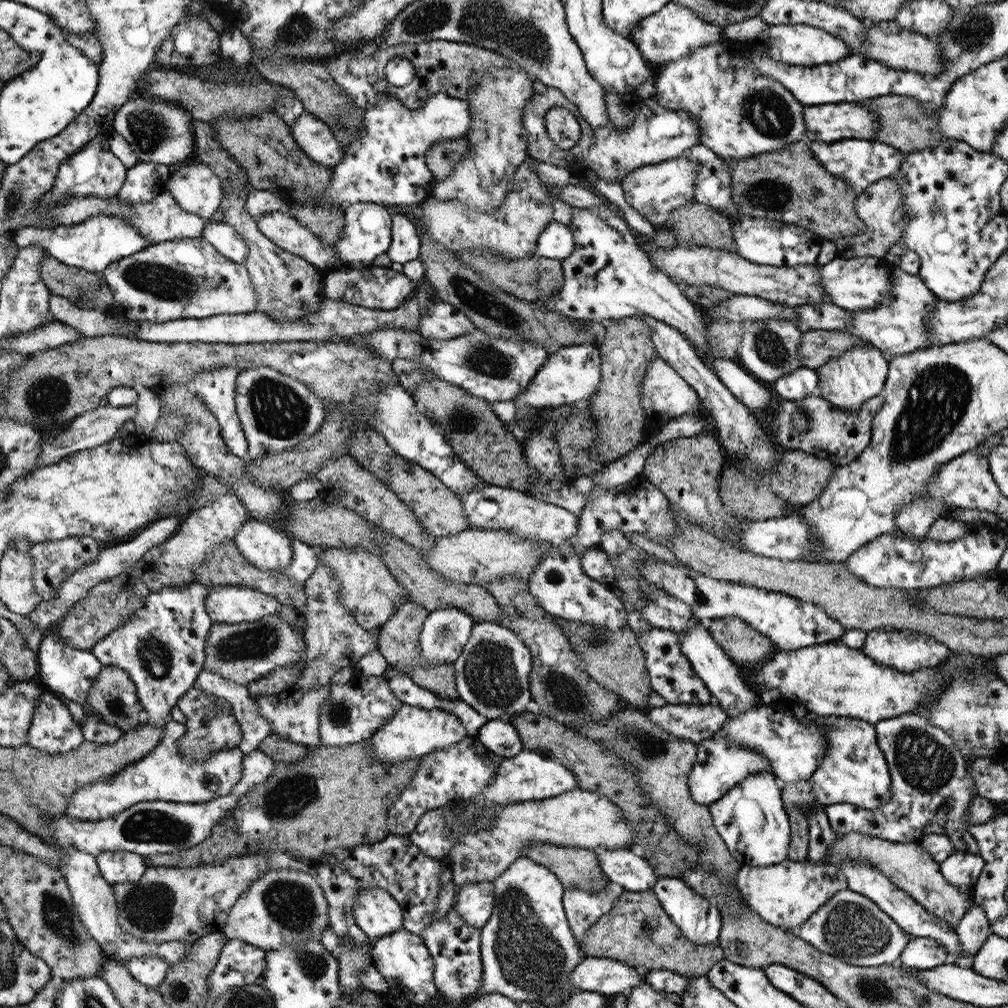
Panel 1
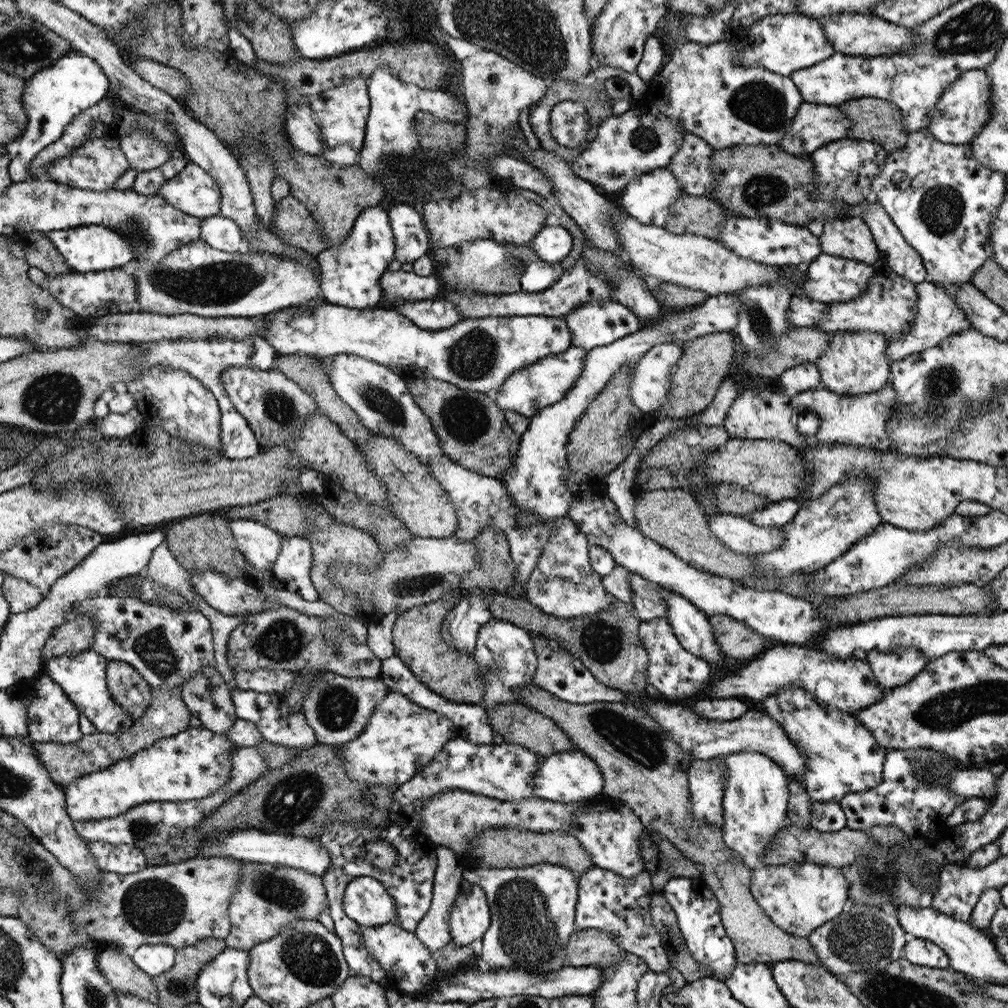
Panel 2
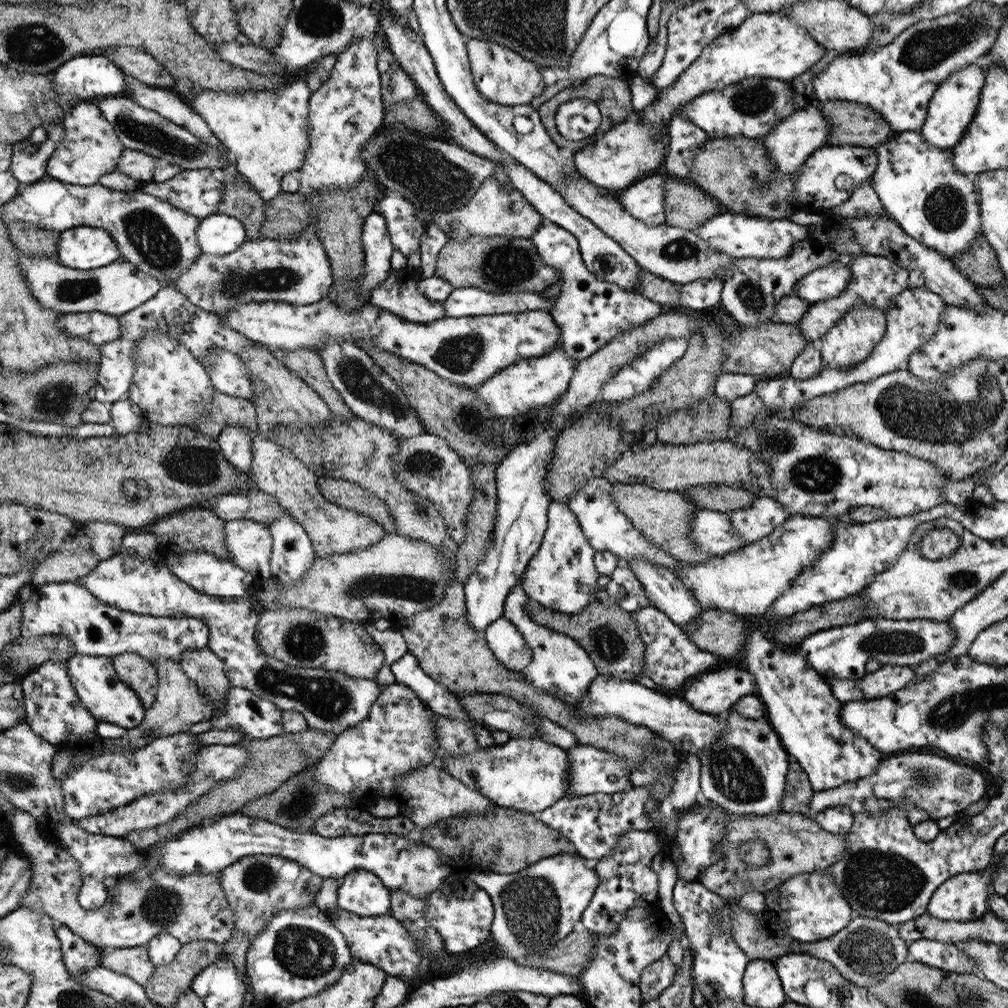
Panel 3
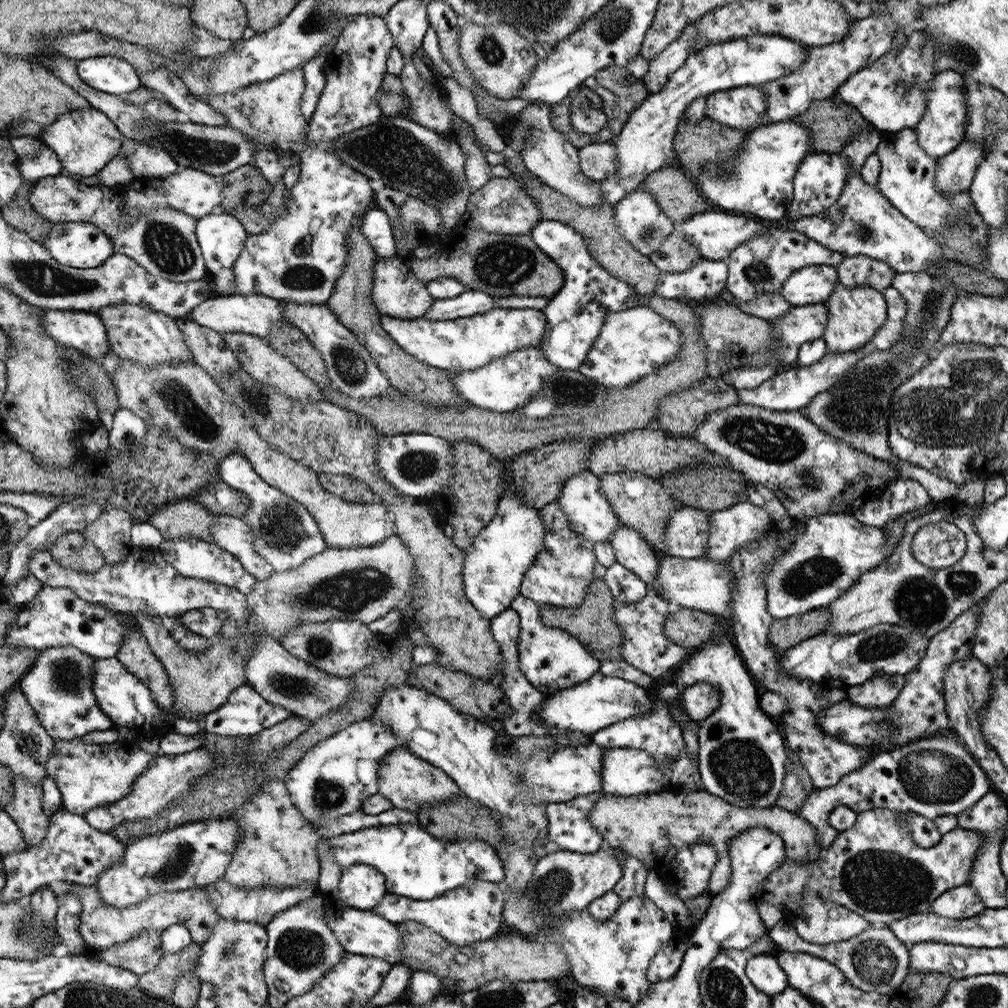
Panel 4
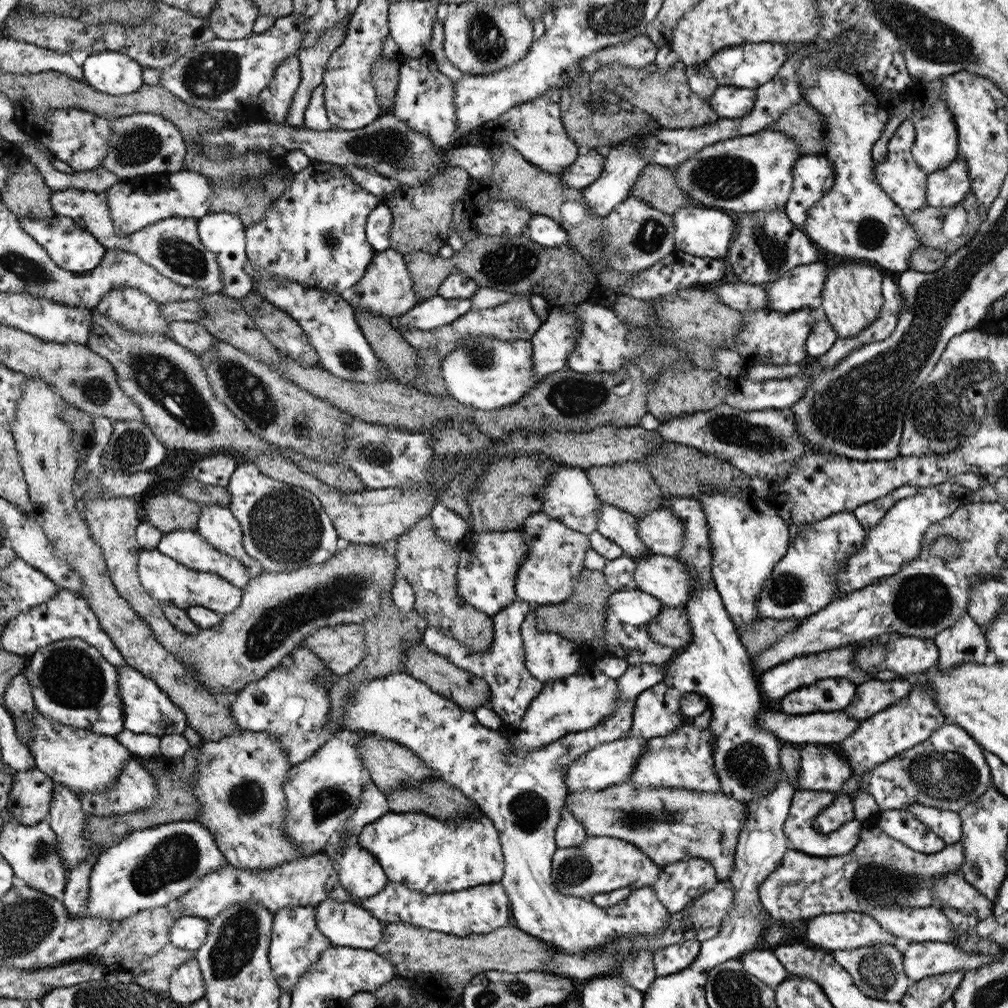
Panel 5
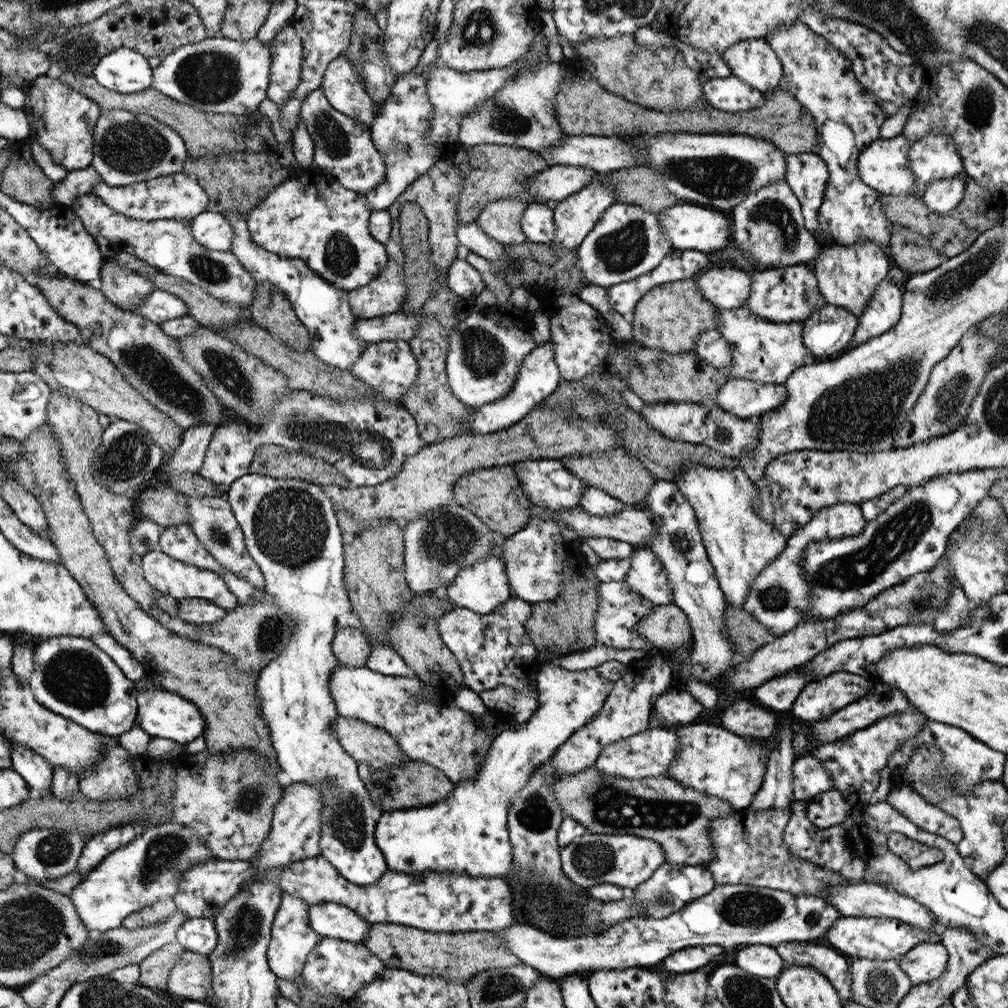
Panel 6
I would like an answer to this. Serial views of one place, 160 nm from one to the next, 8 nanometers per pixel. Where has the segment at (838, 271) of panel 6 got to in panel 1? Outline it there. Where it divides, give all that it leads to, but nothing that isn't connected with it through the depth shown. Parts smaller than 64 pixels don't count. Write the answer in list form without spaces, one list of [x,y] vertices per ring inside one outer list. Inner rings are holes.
[[[861,342],[817,369],[820,395],[844,412],[856,412],[864,402],[881,394],[888,369],[889,357],[871,343]]]

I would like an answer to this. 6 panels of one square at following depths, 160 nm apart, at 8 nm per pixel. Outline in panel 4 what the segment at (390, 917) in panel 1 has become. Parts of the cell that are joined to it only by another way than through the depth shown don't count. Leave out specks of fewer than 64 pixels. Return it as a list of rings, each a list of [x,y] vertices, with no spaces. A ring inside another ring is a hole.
[[[353,864],[342,868],[337,900],[346,906],[373,911],[387,893],[385,875],[375,866]]]

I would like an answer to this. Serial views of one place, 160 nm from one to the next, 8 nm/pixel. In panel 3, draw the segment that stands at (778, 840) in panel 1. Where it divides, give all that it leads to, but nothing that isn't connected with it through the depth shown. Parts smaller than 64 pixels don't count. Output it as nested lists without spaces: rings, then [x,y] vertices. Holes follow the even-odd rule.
[[[726,712],[725,730],[700,756],[701,761],[701,798],[718,803],[727,813],[737,816],[757,814],[774,814],[782,808],[786,789],[787,772],[790,756],[784,750],[778,734],[766,716],[759,719],[742,718],[737,712]]]

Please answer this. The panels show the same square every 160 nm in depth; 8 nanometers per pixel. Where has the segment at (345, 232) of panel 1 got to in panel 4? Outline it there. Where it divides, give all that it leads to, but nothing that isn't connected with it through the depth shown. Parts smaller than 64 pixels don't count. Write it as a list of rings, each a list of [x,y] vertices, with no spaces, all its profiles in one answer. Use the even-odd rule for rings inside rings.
[[[370,209],[362,217],[362,234],[369,240],[379,258],[396,256],[395,234],[390,217],[381,209]]]

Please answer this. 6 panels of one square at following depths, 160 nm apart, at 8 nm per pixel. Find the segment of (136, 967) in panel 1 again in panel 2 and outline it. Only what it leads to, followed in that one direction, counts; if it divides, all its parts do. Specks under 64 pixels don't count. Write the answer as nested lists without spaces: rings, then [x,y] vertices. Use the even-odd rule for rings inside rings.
[[[152,944],[130,951],[130,955],[138,968],[154,978],[174,966],[177,951],[167,944]]]

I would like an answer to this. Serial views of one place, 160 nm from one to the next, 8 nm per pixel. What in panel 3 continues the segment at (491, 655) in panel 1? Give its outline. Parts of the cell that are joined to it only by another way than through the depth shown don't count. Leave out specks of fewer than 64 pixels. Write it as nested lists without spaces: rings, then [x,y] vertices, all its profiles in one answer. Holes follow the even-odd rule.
[[[497,618],[484,631],[488,647],[501,665],[517,673],[529,665],[532,652],[518,628],[507,618]]]

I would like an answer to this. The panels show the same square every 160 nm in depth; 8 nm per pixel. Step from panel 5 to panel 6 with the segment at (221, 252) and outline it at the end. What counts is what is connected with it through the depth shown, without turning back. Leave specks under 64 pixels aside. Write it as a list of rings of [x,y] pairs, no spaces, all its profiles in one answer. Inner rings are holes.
[[[206,210],[190,221],[191,230],[202,246],[222,252],[232,250],[235,230],[222,213]]]

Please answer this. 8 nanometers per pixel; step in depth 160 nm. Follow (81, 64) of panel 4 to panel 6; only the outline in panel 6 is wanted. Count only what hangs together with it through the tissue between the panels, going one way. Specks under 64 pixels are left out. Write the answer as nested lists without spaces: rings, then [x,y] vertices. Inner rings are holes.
[[[121,47],[100,58],[93,77],[98,85],[121,94],[144,91],[152,82],[152,68],[137,50]]]

